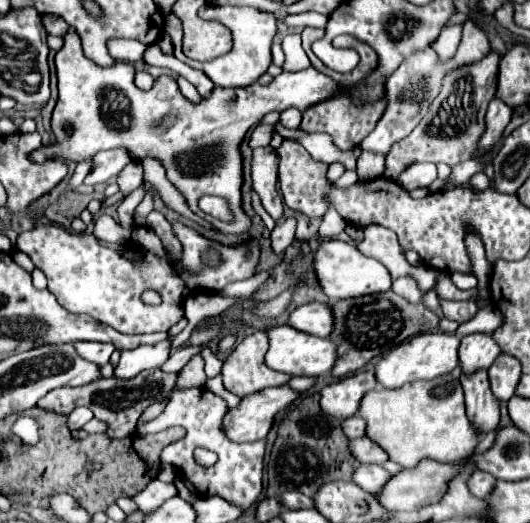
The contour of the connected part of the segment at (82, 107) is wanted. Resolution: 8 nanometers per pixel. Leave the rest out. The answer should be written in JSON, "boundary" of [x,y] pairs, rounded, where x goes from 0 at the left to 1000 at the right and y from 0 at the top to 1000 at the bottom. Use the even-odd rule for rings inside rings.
{"boundary":[[[134,54],[130,65],[119,73],[123,88],[108,99],[104,107],[104,126],[108,126],[108,149],[111,149],[111,191],[108,203],[100,210],[100,226],[96,226],[96,249],[104,260],[104,275],[94,281],[79,279],[55,296],[55,304],[68,312],[81,312],[85,306],[96,304],[96,298],[108,298],[115,306],[138,306],[138,310],[164,310],[172,306],[183,291],[191,287],[213,287],[213,283],[228,283],[236,287],[247,306],[266,310],[270,302],[292,302],[308,314],[315,340],[326,356],[342,359],[342,367],[353,379],[357,398],[375,409],[379,417],[394,421],[398,428],[406,428],[409,440],[428,444],[436,440],[425,424],[413,424],[409,417],[387,409],[383,402],[375,402],[372,382],[387,371],[406,371],[406,375],[421,375],[432,382],[436,398],[443,402],[443,447],[466,447],[474,440],[474,417],[462,409],[458,402],[458,298],[455,298],[455,272],[466,256],[470,245],[477,245],[481,237],[492,233],[492,226],[515,210],[526,207],[564,207],[568,214],[606,191],[617,191],[621,184],[636,180],[636,161],[617,149],[613,141],[598,138],[594,130],[579,130],[579,134],[564,134],[564,138],[534,138],[526,141],[508,164],[492,164],[492,161],[474,161],[466,168],[402,168],[394,184],[383,184],[375,199],[353,191],[334,157],[330,164],[319,164],[330,149],[323,145],[300,145],[289,161],[285,172],[270,176],[251,161],[251,145],[255,145],[255,130],[247,119],[236,115],[217,115],[213,126],[206,130],[191,130],[183,122],[175,122],[172,115],[164,115],[157,107],[153,96],[153,76],[145,69],[145,61]],[[119,233],[134,233],[138,237],[138,256],[126,264],[119,256]]]}

